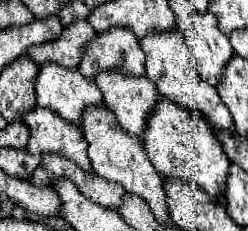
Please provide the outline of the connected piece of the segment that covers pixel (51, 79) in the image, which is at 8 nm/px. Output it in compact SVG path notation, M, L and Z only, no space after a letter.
M55 64L41 66L41 72L35 82L35 94L37 94L39 106L55 110L63 120L77 124L79 128L83 126L85 108L103 104L101 92L95 82L87 82L87 78L83 78L83 74L79 74L79 70L75 70L75 68L63 68L63 66L55 66Z

